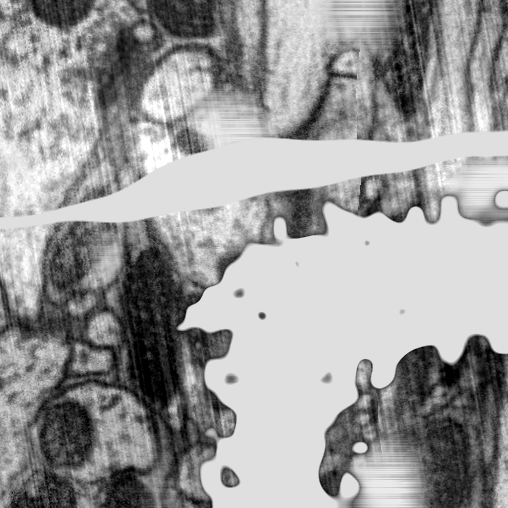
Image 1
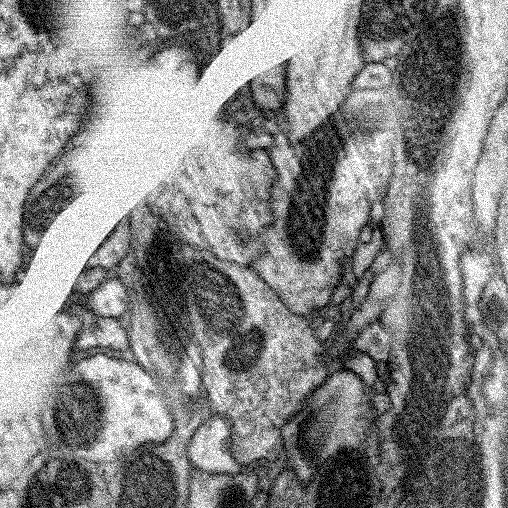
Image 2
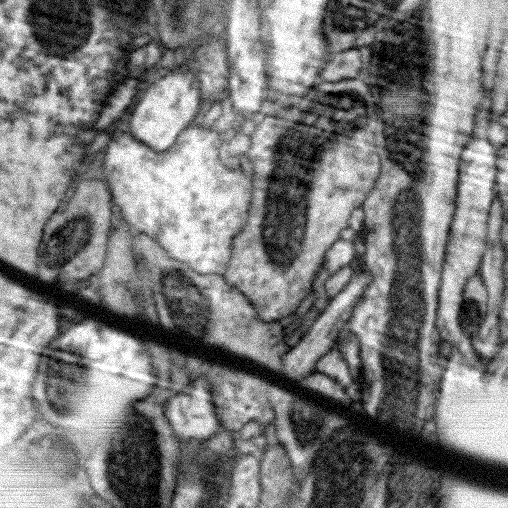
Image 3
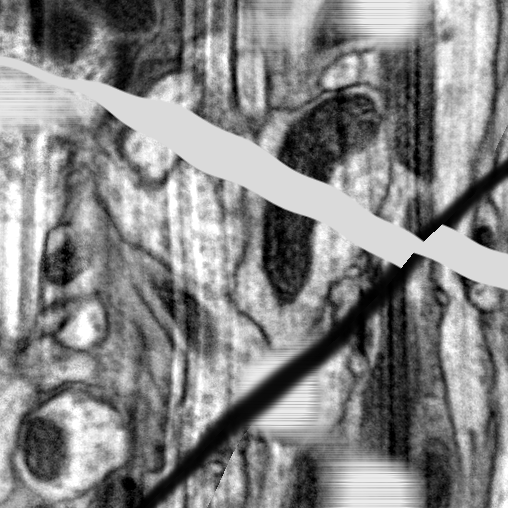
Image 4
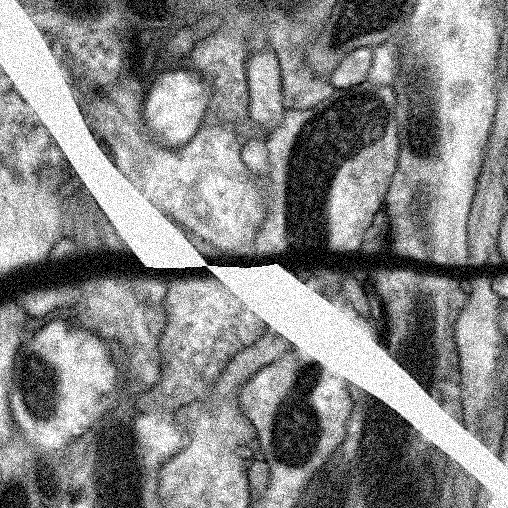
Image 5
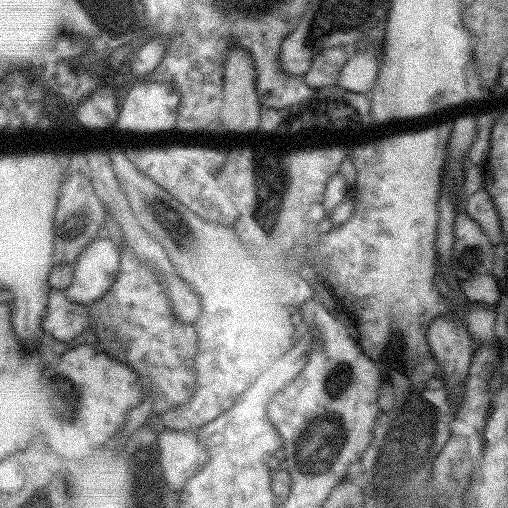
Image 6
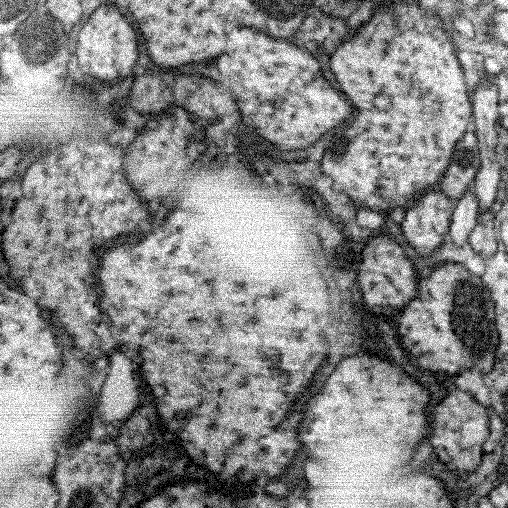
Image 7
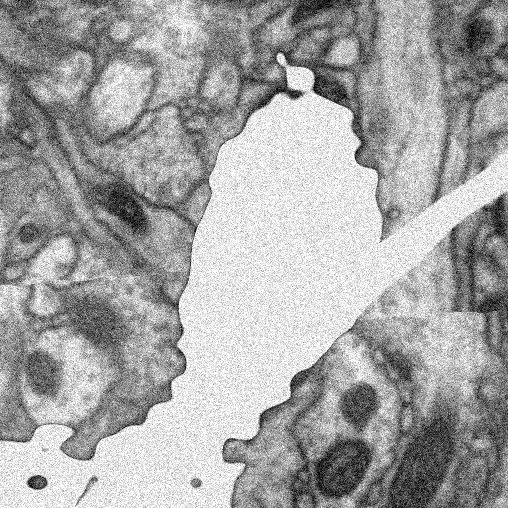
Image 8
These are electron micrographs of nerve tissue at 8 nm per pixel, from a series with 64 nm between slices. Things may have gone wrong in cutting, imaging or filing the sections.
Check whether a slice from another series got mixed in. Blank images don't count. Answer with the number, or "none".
7

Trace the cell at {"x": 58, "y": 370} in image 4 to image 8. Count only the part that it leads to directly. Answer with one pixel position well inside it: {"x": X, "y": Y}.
{"x": 46, "y": 302}

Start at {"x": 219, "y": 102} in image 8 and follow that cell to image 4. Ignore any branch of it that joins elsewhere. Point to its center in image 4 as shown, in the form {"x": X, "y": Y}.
{"x": 250, "y": 68}

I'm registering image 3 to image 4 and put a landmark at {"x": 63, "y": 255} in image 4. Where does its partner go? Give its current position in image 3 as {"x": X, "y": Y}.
{"x": 61, "y": 239}

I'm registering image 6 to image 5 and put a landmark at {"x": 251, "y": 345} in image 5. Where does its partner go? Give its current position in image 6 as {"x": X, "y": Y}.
{"x": 282, "y": 358}

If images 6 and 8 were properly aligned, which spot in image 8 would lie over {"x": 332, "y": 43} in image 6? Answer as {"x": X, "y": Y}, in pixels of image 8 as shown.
{"x": 319, "y": 24}

